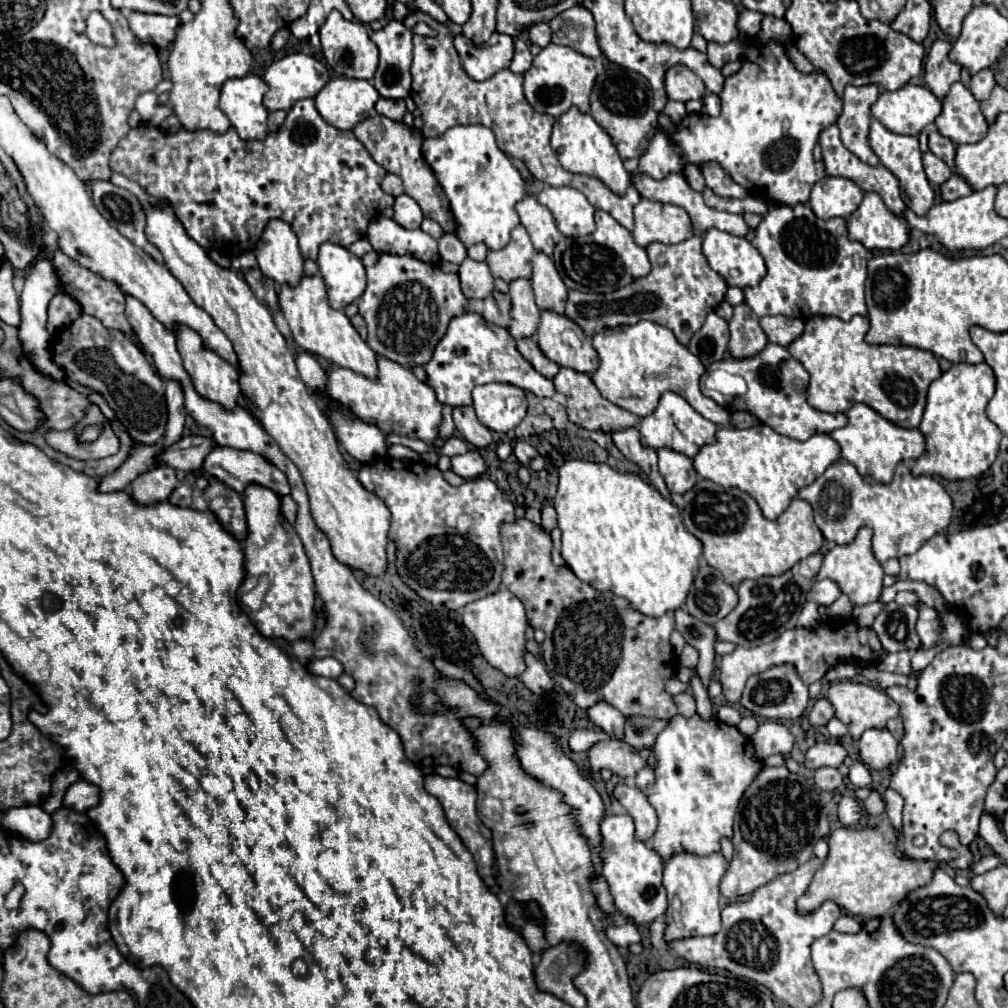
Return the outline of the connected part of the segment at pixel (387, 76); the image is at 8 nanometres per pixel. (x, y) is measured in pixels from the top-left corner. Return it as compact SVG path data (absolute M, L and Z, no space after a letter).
M389 20L381 30L371 34L379 48L379 66L373 86L383 98L407 98L411 92L411 56L413 32L403 22Z

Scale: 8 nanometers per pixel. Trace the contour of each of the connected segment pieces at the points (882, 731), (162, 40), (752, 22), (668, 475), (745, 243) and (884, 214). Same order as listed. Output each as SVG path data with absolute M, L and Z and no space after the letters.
M869 728L859 738L861 758L875 770L885 770L897 760L897 746L897 738L887 728Z
M129 12L129 26L141 42L153 42L157 48L165 48L175 38L175 26L179 24L177 16L159 16L147 12Z
M743 10L741 16L739 16L739 32L745 34L745 36L757 36L759 34L759 24L763 20L763 14L761 12L755 12L755 10Z
M659 448L657 456L659 456L659 472L665 478L669 492L683 494L695 486L699 476L689 456L669 450L669 448Z
M715 228L703 236L703 254L709 266L731 286L757 286L767 272L763 256L747 238L731 236Z
M865 192L863 202L847 220L849 238L869 250L901 250L909 242L909 228L901 214L893 214L877 192Z

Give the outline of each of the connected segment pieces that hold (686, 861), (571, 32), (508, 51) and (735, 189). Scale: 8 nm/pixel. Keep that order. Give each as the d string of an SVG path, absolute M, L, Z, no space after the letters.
M677 852L665 860L663 886L669 896L667 930L665 938L689 938L689 936L711 936L721 928L721 892L719 880L727 870L727 860L721 852L711 856L695 856L691 852Z
M583 6L569 8L559 16L555 16L549 22L549 26L553 30L553 44L569 46L589 58L601 56L597 34L595 34L595 22L587 8Z
M495 32L489 42L475 44L465 36L455 36L455 48L463 60L465 72L473 80L487 80L499 70L509 68L513 60L513 38Z
M715 162L703 164L701 172L705 178L705 184L719 196L740 198L749 195L745 188L739 188L739 184L735 184L731 176L727 176L727 172L723 172L723 168L719 168L719 164Z

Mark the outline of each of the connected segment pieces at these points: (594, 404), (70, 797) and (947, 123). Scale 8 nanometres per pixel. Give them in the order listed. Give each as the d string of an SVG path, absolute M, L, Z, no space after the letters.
M561 368L559 374L553 378L555 382L555 390L567 396L567 414L569 420L587 428L587 430L601 430L601 432L615 432L615 430L623 430L629 426L635 426L639 422L639 418L631 412L627 412L625 408L619 408L615 404L611 404L607 398L603 398L599 394L599 390L595 388L593 380L589 374L571 370L571 368Z
M79 778L77 782L73 782L73 784L67 788L63 806L65 806L65 808L71 808L71 810L75 808L77 812L85 812L85 810L97 806L99 800L101 800L101 790L99 790L95 784L91 784L91 782Z
M955 82L943 98L943 110L935 124L939 132L955 144L979 142L987 134L987 122L979 100L961 82Z

